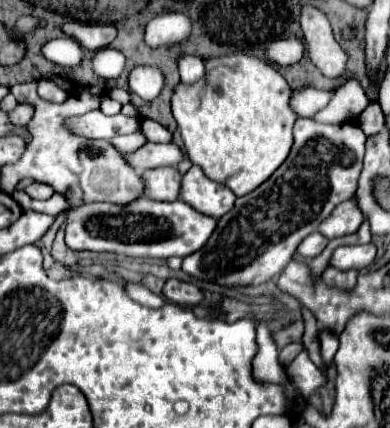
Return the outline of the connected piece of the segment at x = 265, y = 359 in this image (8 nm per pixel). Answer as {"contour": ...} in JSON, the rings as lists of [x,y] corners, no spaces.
{"contour":[[[265,322],[257,324],[257,354],[253,358],[253,378],[257,382],[285,384],[287,376],[279,364],[279,348],[273,340],[273,332]]]}

